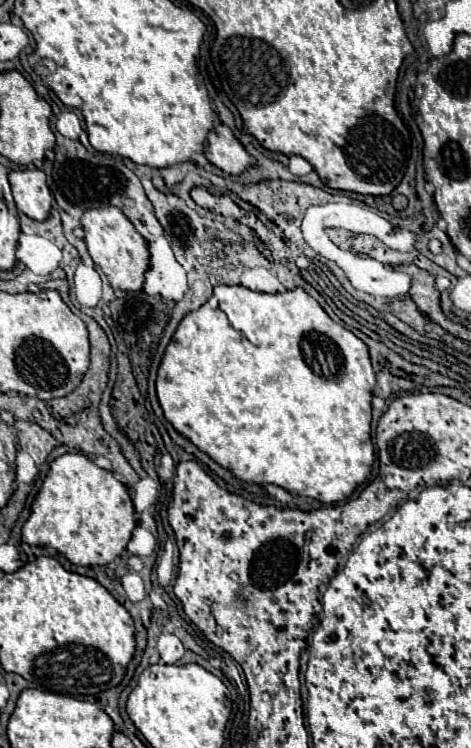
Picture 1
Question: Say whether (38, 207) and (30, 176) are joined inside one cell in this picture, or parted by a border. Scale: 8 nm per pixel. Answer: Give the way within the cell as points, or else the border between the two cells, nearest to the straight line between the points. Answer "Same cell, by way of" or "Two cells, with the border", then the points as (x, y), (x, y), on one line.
Same cell, by way of (32, 192)

